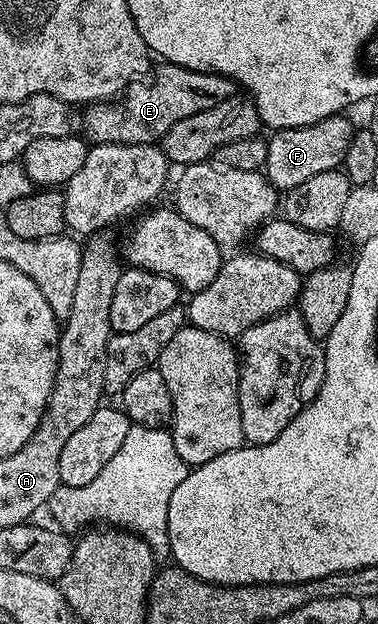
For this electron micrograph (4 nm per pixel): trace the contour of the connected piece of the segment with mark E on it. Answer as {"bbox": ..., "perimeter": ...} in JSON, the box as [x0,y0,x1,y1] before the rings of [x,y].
{"bbox":[80,62,236,144],"perimeter":[[[171,62],[159,67],[145,80],[131,82],[121,96],[109,102],[89,103],[80,114],[81,133],[94,144],[157,143],[172,124],[180,124],[180,120],[196,116],[196,112],[208,112],[208,108],[216,108],[216,104],[224,104],[224,100],[235,97],[236,83],[230,78],[180,68]]]}

